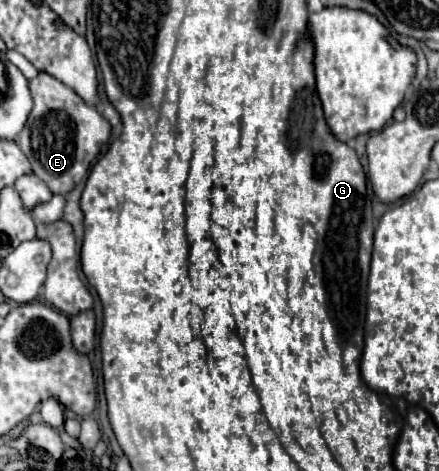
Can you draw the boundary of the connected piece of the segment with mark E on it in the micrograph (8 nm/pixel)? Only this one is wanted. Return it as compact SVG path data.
M46 72L28 80L28 88L34 108L16 142L30 160L32 172L46 182L52 194L68 194L88 174L92 162L108 142L110 122L94 106L88 106L72 88Z

